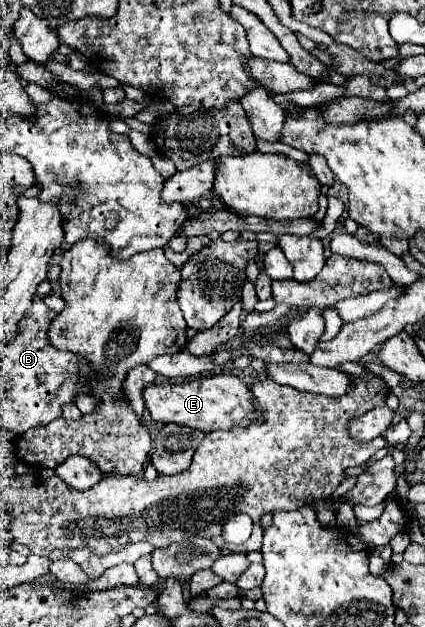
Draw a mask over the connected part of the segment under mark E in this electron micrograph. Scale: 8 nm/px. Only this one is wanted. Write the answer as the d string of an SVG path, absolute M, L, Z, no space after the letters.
M221 374L209 378L197 378L183 384L151 384L143 392L145 406L155 422L163 424L179 424L201 430L205 434L213 430L231 430L231 428L245 428L253 422L263 422L263 414L253 398L253 392L247 388L243 380L237 376Z

